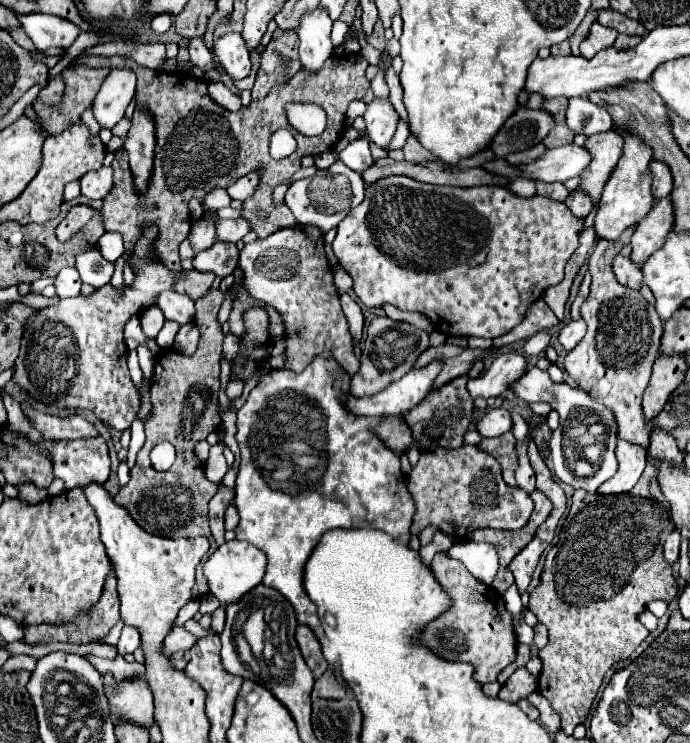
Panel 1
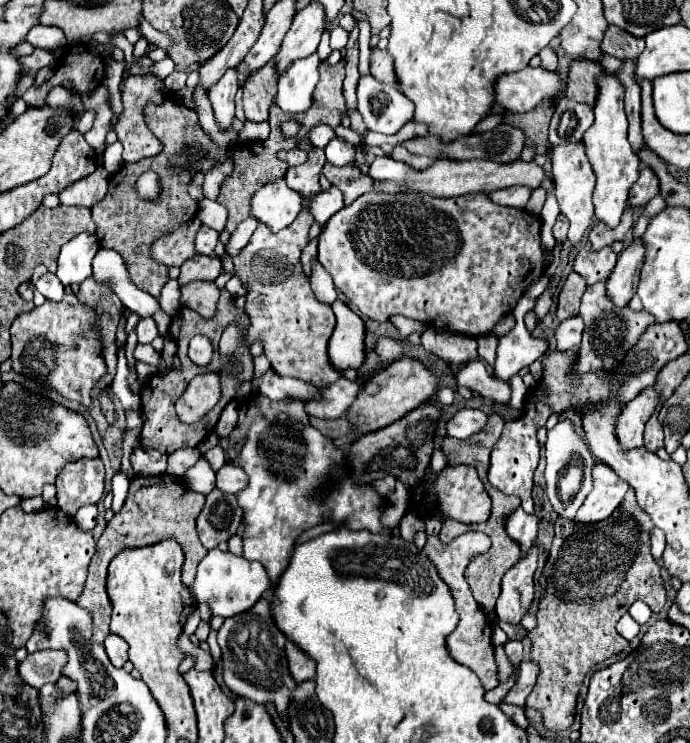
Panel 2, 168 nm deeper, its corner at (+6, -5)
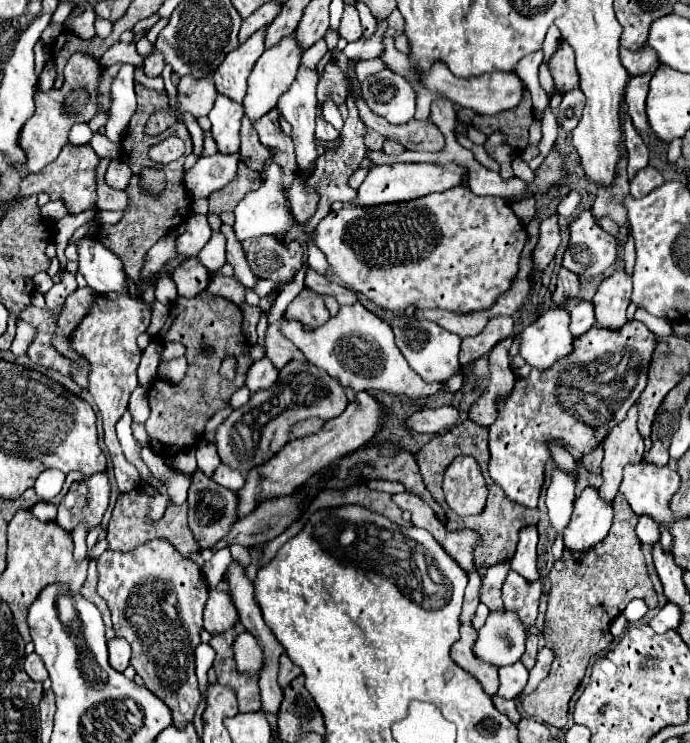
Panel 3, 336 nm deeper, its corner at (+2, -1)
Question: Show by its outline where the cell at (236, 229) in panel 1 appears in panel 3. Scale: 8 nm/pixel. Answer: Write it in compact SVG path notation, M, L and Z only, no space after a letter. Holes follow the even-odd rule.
M191 215L187 221L187 229L183 235L175 239L175 251L183 253L187 257L195 257L203 245L211 237L211 227L207 223L205 215Z

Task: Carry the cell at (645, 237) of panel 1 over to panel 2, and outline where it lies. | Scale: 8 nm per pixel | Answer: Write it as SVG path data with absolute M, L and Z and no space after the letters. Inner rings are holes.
M633 239L627 249L619 255L619 261L607 281L607 293L617 307L629 303L637 289L637 277L645 261L645 245L641 239Z

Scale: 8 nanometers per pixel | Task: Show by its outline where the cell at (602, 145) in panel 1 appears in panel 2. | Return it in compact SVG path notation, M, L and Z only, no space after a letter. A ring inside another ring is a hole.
M573 143L573 145L559 145L553 147L553 181L557 185L555 197L559 203L561 213L569 219L569 241L577 245L595 223L593 213L593 191L595 191L595 171L591 167L591 161L585 151L585 143Z

